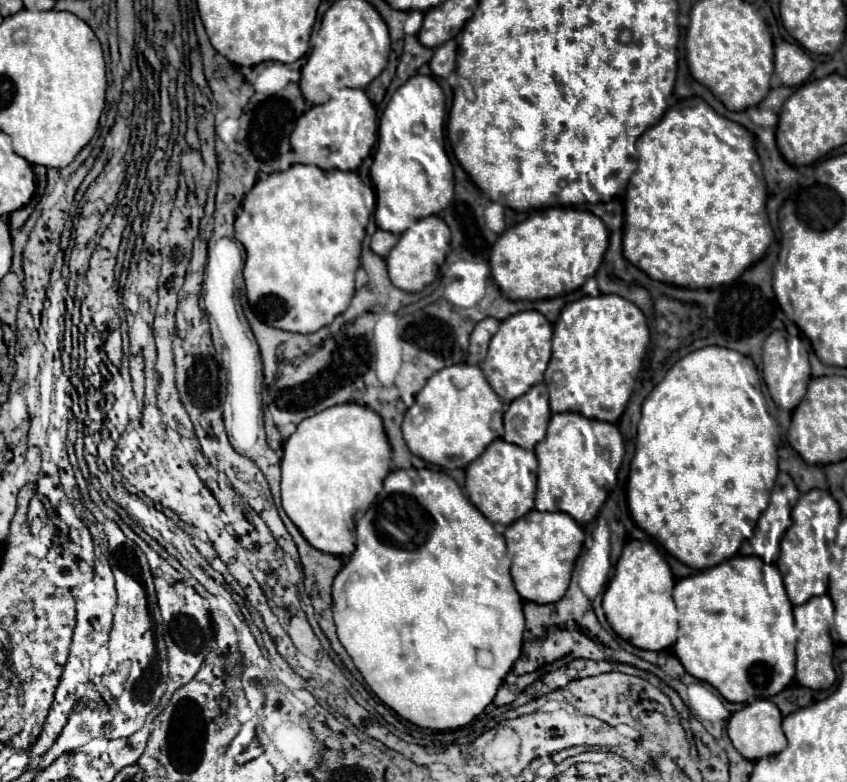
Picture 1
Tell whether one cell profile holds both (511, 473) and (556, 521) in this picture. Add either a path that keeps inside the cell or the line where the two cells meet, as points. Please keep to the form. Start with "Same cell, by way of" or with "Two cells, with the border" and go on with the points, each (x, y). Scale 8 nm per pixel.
Two cells, with the border (504, 528), (508, 527), (512, 522), (523, 518), (534, 509)

